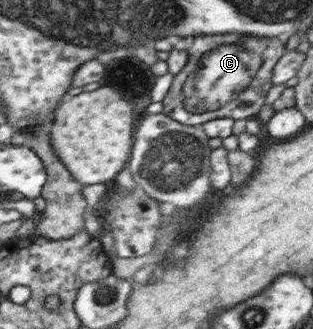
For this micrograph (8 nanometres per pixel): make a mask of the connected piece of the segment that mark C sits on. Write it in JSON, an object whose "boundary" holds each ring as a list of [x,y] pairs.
{"boundary":[[[232,34],[196,36],[192,39],[187,53],[189,60],[180,72],[173,75],[172,84],[161,100],[162,114],[169,115],[176,122],[186,126],[201,126],[203,122],[217,118],[258,121],[258,114],[262,114],[262,106],[266,106],[264,104],[266,94],[274,86],[272,67],[281,60],[283,54],[286,54],[286,42],[282,42],[281,38],[274,38],[274,42],[270,42],[270,38],[260,40],[256,36],[246,38],[246,36],[232,36]]]}

